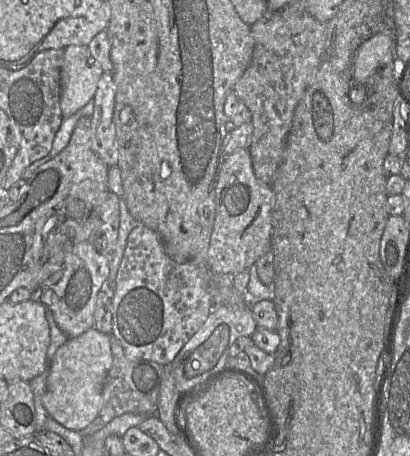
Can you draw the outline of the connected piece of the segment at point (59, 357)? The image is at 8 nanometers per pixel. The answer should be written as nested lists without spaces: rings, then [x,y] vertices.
[[[92,327],[77,337],[68,338],[53,357],[42,403],[50,417],[70,430],[82,431],[95,419],[101,409],[103,386],[112,366],[110,339],[111,334],[100,332]]]

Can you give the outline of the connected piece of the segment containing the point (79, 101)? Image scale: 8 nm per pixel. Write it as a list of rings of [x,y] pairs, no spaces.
[[[70,45],[64,49],[60,97],[63,118],[77,113],[94,98],[103,72],[88,46]]]

